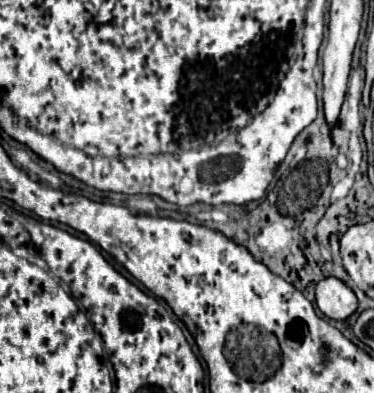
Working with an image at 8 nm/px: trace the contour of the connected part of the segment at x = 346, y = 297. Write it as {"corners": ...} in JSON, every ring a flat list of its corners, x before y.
{"corners":[[324,278,316,284,316,304,332,320,346,320,358,308,356,294,338,278]]}

